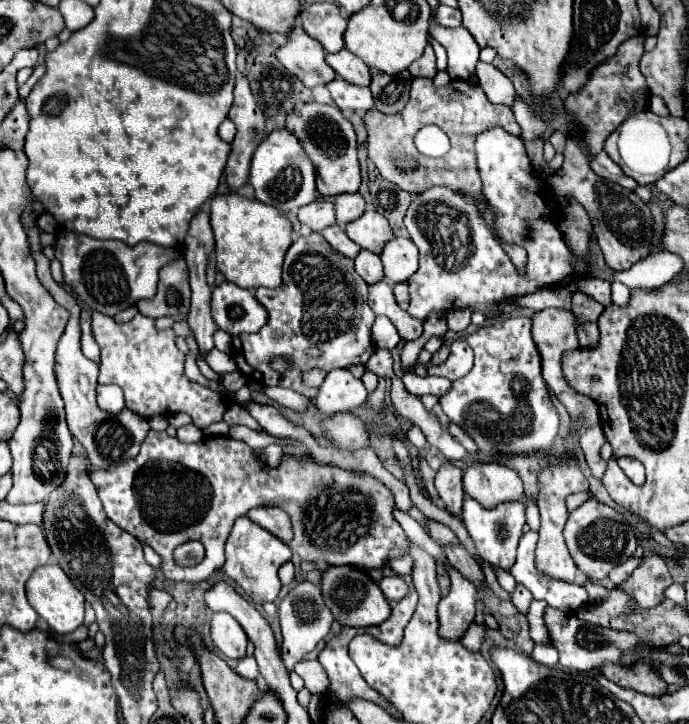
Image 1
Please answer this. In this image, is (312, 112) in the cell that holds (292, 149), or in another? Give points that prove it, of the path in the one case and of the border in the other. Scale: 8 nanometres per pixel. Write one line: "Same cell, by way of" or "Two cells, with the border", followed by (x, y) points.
Two cells, with the border (285, 127), (298, 136), (304, 150), (308, 153), (309, 159), (314, 163), (317, 172), (317, 187)

